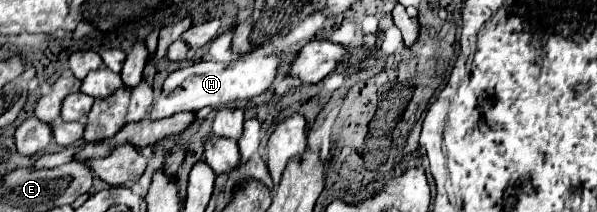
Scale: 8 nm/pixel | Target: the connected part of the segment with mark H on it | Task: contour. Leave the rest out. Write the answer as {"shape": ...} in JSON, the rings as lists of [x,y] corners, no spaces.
{"shape":[[[251,55],[243,61],[231,61],[231,63],[215,63],[215,61],[199,61],[185,69],[173,71],[163,87],[161,97],[153,103],[149,111],[149,119],[165,119],[181,111],[197,111],[201,107],[213,107],[217,105],[229,105],[235,107],[239,103],[245,103],[247,99],[265,93],[265,89],[275,79],[279,67],[277,55]]]}

